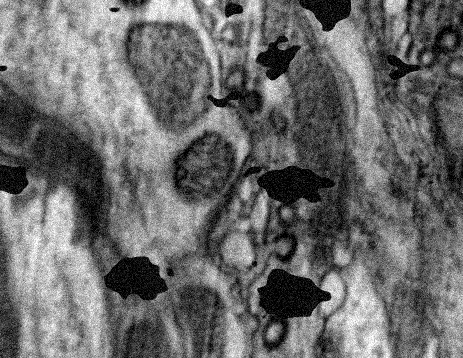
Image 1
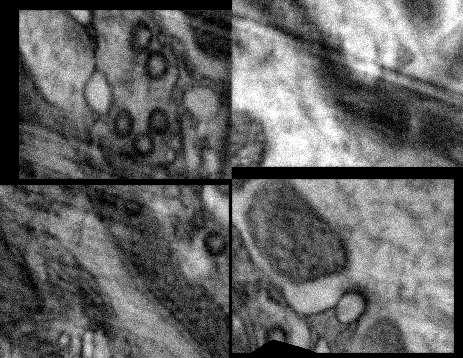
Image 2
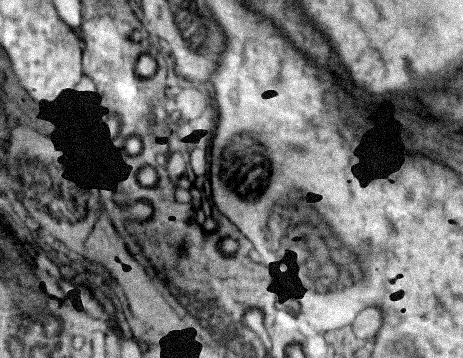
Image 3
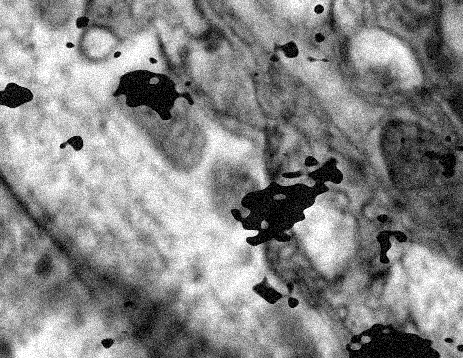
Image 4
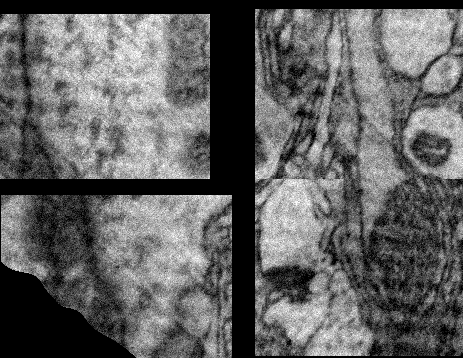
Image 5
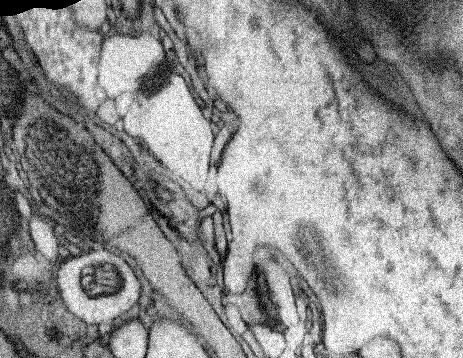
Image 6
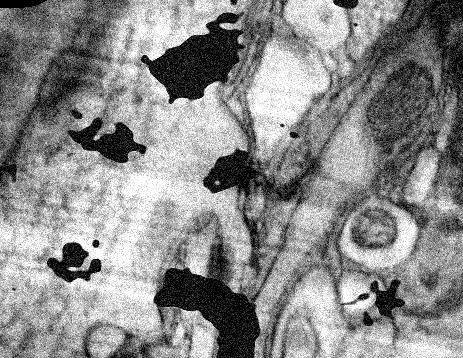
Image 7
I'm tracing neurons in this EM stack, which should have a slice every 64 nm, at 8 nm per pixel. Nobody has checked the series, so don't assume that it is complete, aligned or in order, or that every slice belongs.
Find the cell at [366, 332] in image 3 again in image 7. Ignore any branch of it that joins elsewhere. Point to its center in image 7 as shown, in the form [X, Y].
[102, 342]

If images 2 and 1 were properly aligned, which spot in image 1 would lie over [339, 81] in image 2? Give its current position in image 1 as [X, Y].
[88, 201]

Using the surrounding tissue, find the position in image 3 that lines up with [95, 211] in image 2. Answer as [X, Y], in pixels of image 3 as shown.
[106, 217]

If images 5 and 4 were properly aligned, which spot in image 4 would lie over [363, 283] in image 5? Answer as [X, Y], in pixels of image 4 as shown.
[420, 234]

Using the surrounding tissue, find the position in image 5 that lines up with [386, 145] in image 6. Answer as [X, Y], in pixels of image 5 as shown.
[71, 128]

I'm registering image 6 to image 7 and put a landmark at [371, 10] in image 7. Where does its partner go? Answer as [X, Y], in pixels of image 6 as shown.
[74, 60]

